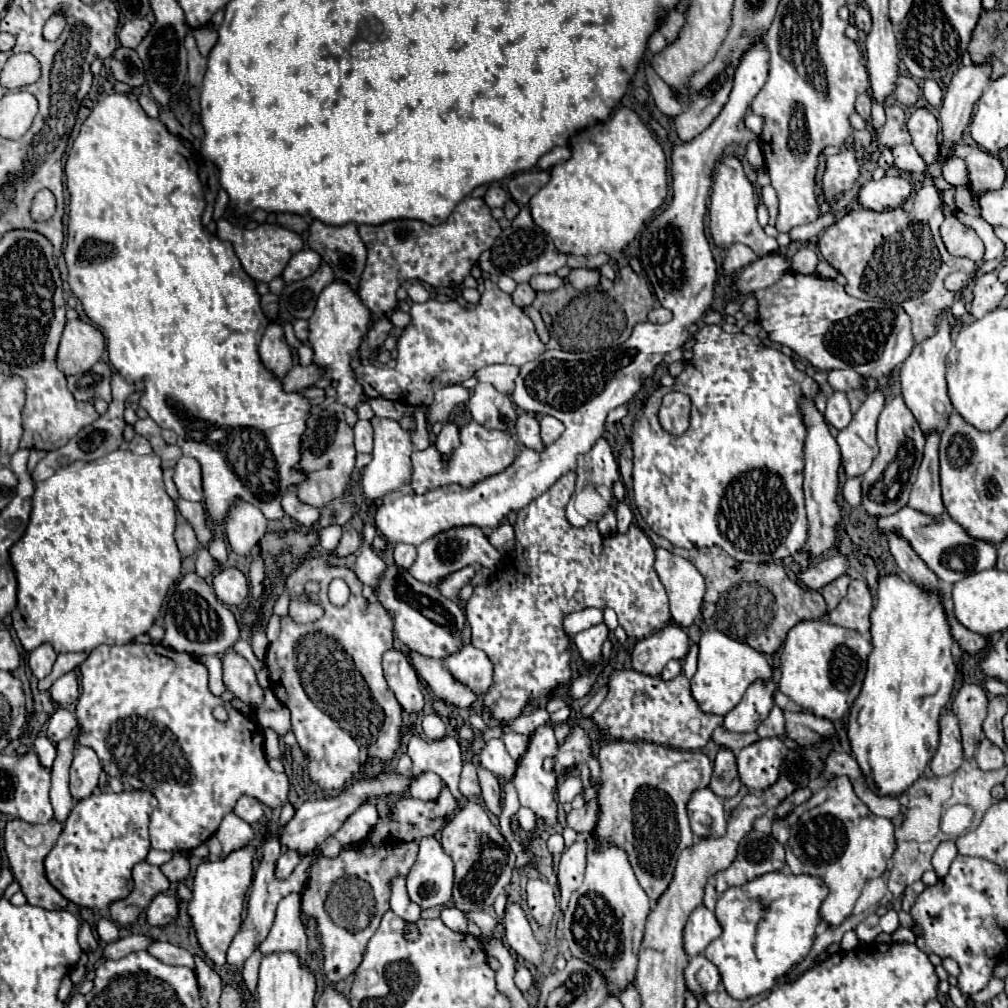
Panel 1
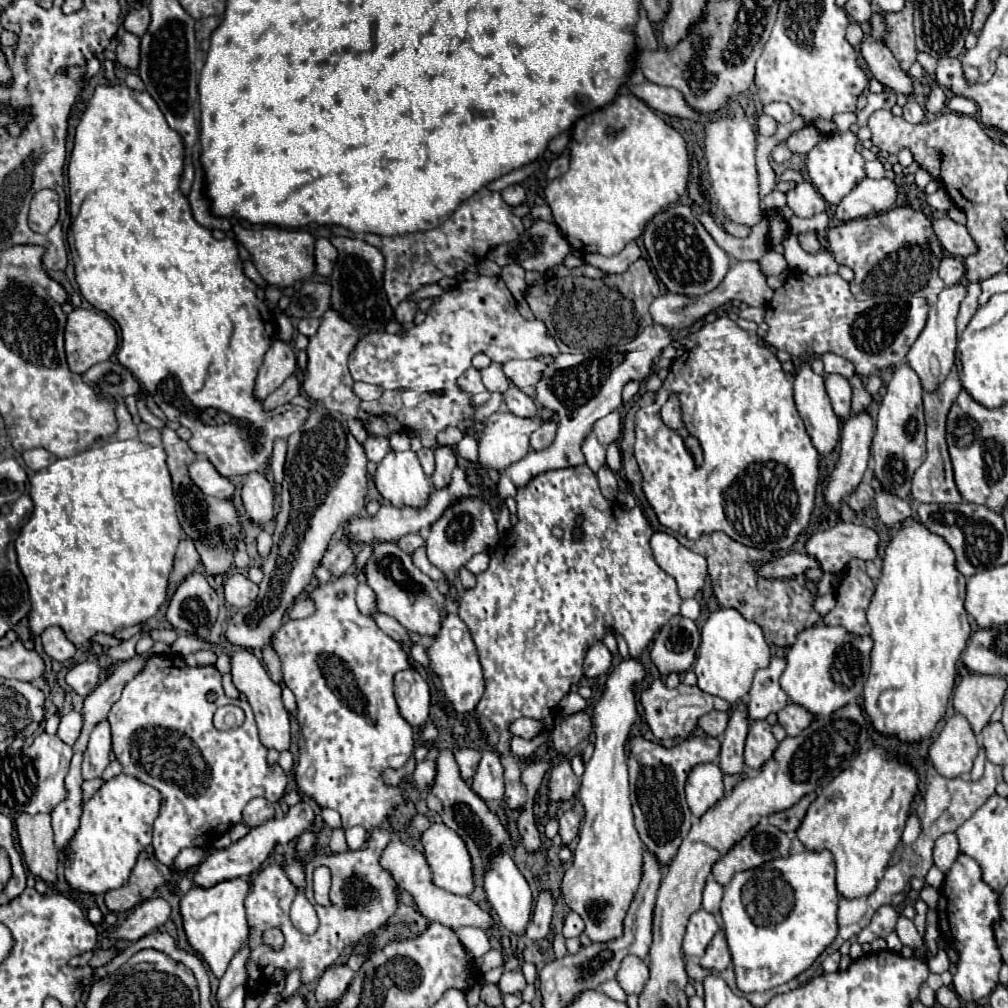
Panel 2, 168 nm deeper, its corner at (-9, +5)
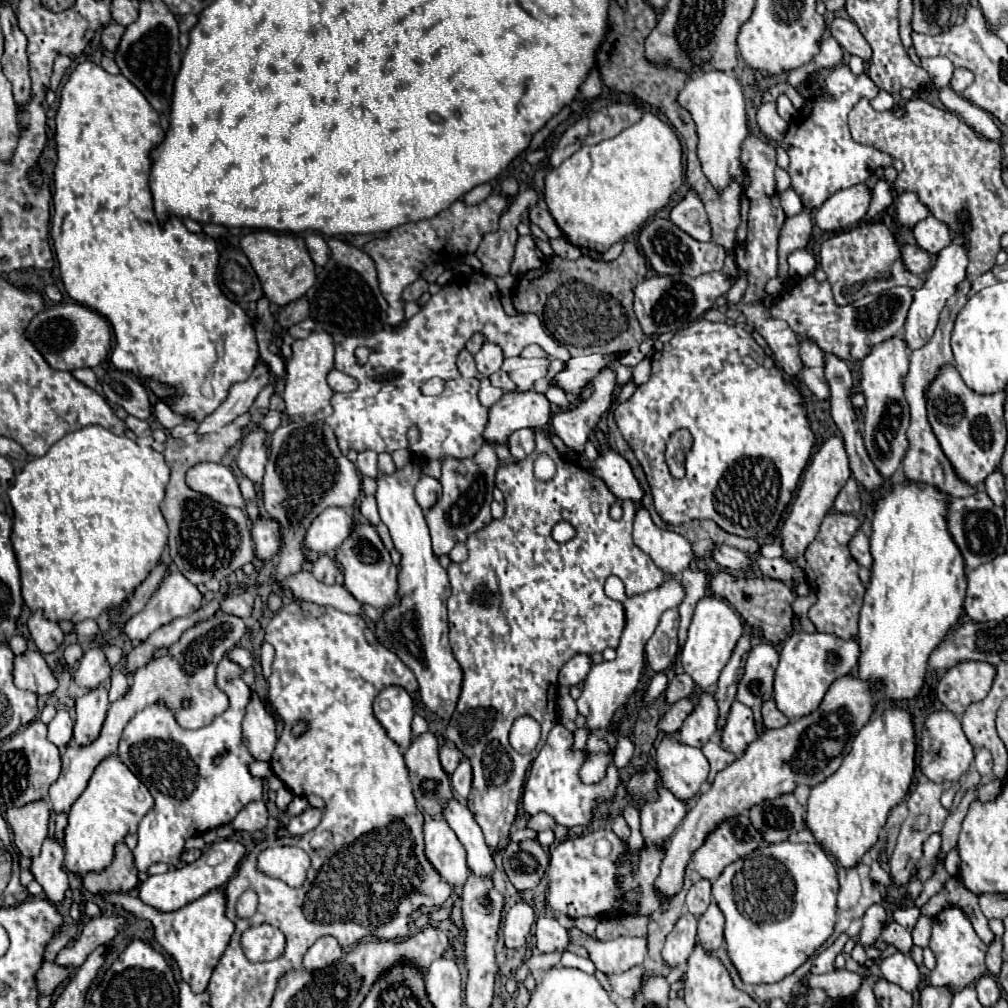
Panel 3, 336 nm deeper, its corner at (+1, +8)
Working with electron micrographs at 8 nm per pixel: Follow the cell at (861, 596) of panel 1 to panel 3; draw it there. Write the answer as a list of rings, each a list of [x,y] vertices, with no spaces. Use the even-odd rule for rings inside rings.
[[[828,513],[822,521],[820,533],[808,545],[804,553],[804,573],[810,587],[816,591],[818,601],[812,605],[808,617],[820,633],[830,633],[840,639],[852,639],[858,633],[858,613],[862,607],[864,585],[858,579],[858,563],[850,555],[848,543],[860,529],[860,521],[854,515]]]

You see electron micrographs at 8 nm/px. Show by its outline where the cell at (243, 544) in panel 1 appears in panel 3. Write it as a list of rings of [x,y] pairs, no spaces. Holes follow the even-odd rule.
[[[254,425],[254,429],[242,439],[242,447],[236,461],[240,471],[254,483],[262,483],[264,477],[264,467],[268,459],[266,443],[268,443],[268,431],[264,431],[258,425]]]

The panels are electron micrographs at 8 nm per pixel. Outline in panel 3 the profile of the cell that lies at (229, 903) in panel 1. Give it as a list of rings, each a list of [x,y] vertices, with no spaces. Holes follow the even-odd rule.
[[[210,891],[202,895],[200,899],[184,905],[178,911],[172,913],[160,913],[152,907],[144,905],[138,897],[124,895],[124,893],[98,893],[98,899],[106,903],[114,903],[124,907],[128,913],[132,913],[136,919],[148,919],[154,925],[156,941],[164,947],[164,951],[174,959],[174,963],[180,969],[182,979],[192,987],[194,993],[202,993],[208,987],[210,975],[222,957],[222,951],[228,947],[230,937],[234,933],[234,923],[226,919],[224,915],[224,893],[222,891]]]

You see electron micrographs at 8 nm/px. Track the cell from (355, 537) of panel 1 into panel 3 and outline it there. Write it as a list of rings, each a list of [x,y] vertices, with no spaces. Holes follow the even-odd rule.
[[[322,555],[322,557],[318,557],[318,559],[314,561],[314,569],[312,569],[312,573],[314,573],[314,577],[316,577],[318,581],[322,581],[322,583],[326,583],[326,585],[332,585],[334,579],[336,579],[338,567],[336,567],[334,559]]]

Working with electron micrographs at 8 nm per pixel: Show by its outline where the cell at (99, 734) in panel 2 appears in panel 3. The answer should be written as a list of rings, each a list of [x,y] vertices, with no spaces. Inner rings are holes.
[[[104,685],[90,689],[86,695],[76,699],[76,725],[74,725],[74,741],[78,745],[92,743],[106,719],[106,711],[110,707],[108,689]]]

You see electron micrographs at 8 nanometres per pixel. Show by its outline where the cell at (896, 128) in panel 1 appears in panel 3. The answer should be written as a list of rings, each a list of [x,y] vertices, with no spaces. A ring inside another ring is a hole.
[[[840,65],[834,67],[834,71],[826,77],[822,95],[808,99],[806,105],[798,111],[796,119],[788,123],[788,129],[780,145],[786,149],[790,157],[788,173],[792,179],[792,189],[800,195],[800,201],[806,207],[818,209],[838,189],[864,183],[870,177],[870,173],[874,173],[882,165],[884,167],[898,165],[898,161],[892,161],[890,155],[854,143],[848,127],[850,109],[862,97],[872,99],[876,95],[878,95],[878,87],[872,83],[868,75],[854,75],[848,65]]]

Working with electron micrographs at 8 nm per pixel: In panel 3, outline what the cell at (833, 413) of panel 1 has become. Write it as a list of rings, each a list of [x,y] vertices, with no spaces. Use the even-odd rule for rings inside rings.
[[[806,367],[802,371],[802,383],[820,399],[828,399],[828,383],[826,383],[826,377],[824,377],[824,369],[822,367]]]

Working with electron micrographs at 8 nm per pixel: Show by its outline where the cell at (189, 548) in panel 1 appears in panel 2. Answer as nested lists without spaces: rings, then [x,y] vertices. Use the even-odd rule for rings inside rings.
[[[192,538],[180,540],[178,552],[176,552],[176,564],[170,574],[170,584],[174,586],[174,582],[184,580],[188,574],[196,570],[196,566],[200,566],[200,554],[196,554],[196,542],[192,542]]]

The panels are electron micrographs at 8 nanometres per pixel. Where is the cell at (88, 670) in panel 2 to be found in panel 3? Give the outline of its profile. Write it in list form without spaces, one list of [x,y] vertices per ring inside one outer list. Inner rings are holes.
[[[102,647],[88,649],[84,653],[84,657],[80,659],[78,669],[74,673],[76,685],[80,685],[84,689],[92,689],[92,687],[98,687],[100,683],[104,683],[108,677],[110,677],[110,665],[106,661]]]

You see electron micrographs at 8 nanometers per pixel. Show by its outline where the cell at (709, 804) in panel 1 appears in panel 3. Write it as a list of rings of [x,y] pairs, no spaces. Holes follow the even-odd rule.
[[[674,733],[666,735],[656,747],[656,767],[662,785],[682,801],[692,801],[700,795],[700,785],[708,777],[708,761],[704,753],[680,743]]]

